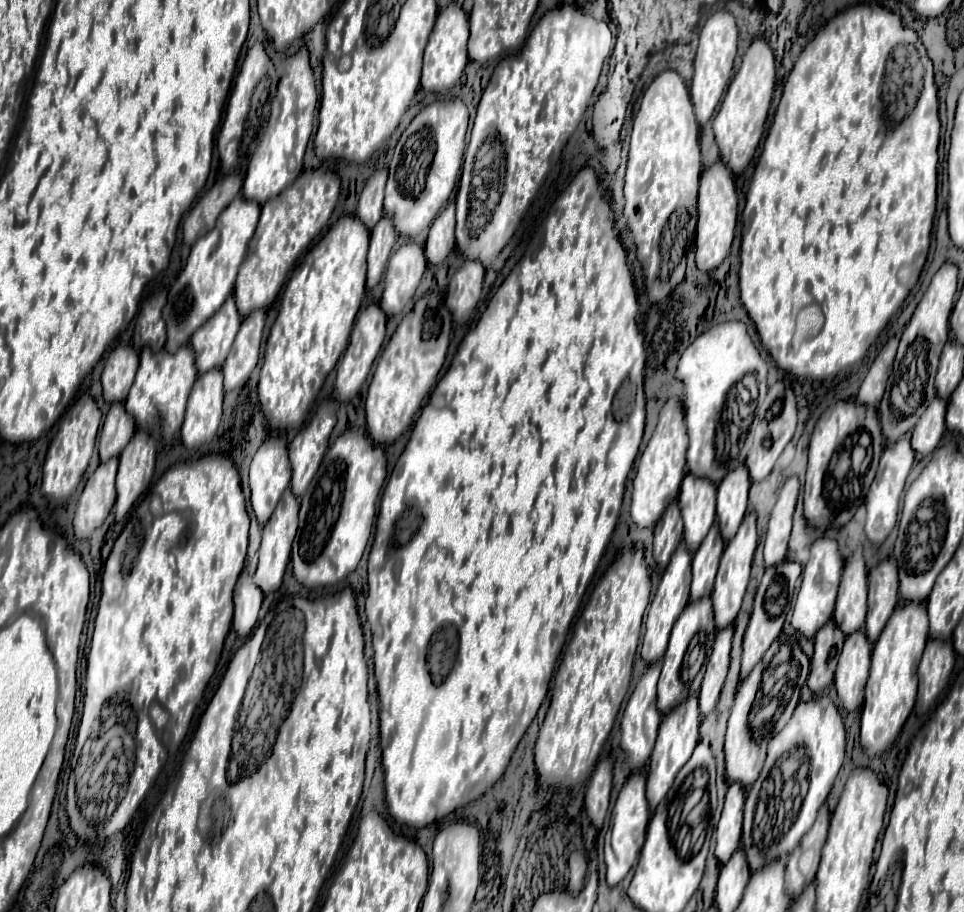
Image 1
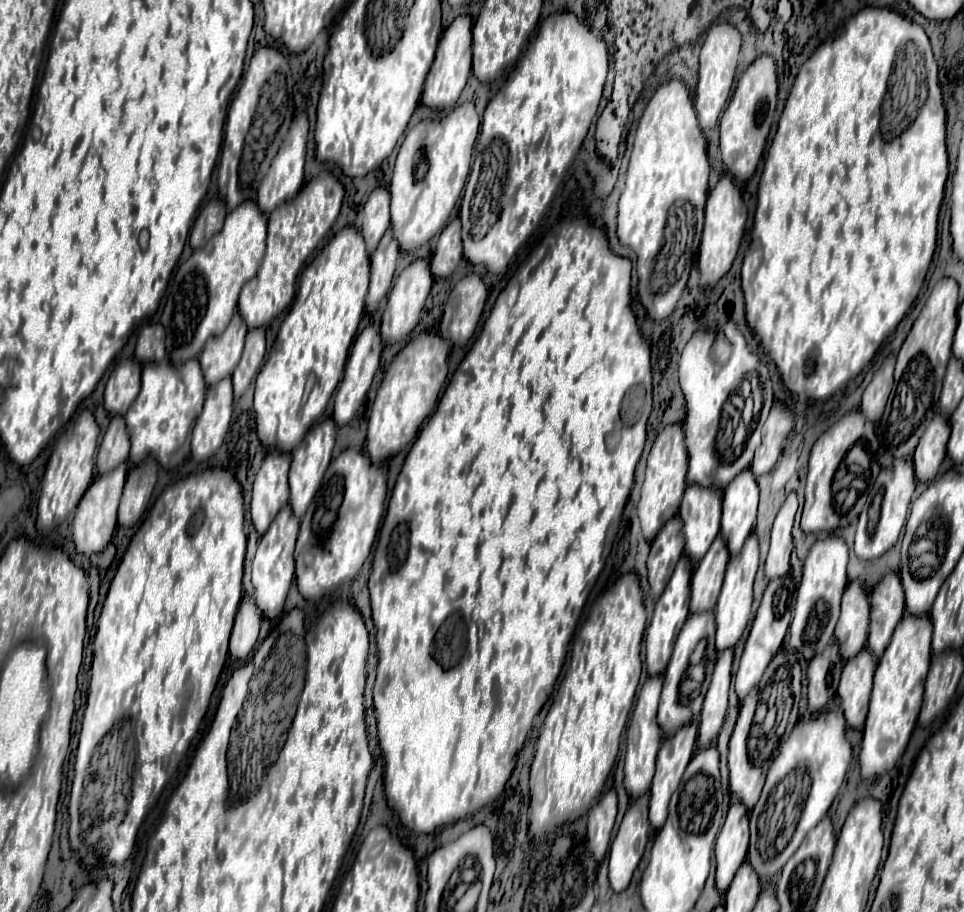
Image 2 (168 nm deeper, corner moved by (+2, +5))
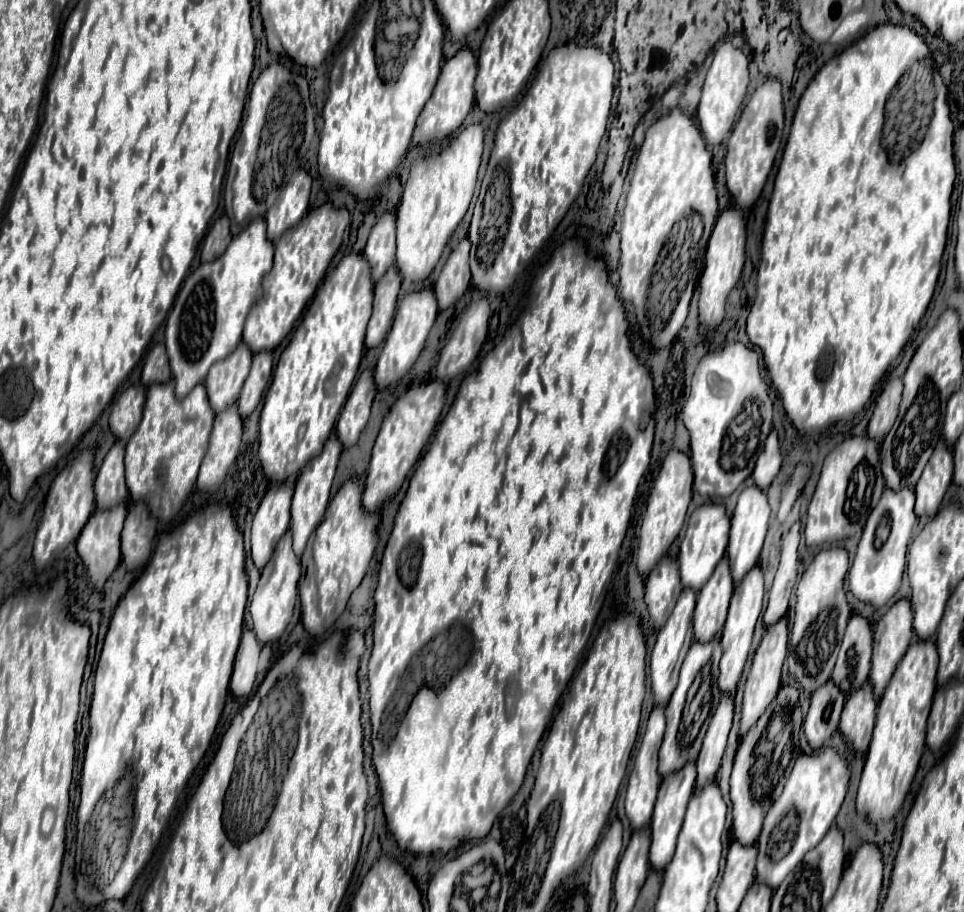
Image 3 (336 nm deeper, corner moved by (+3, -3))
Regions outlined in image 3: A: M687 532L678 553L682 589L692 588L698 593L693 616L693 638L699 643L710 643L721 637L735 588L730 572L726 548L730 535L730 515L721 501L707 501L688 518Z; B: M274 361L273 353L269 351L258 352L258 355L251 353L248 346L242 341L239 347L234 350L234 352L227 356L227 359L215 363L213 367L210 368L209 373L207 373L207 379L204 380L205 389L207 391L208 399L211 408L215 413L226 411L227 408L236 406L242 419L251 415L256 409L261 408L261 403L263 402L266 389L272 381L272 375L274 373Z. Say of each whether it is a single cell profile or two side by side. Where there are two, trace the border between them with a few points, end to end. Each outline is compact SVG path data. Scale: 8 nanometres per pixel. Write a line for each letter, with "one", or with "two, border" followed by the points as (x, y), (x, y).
A: two, border (724, 555), (702, 588), (697, 592)
B: two, border (254, 355), (245, 380), (235, 405)

